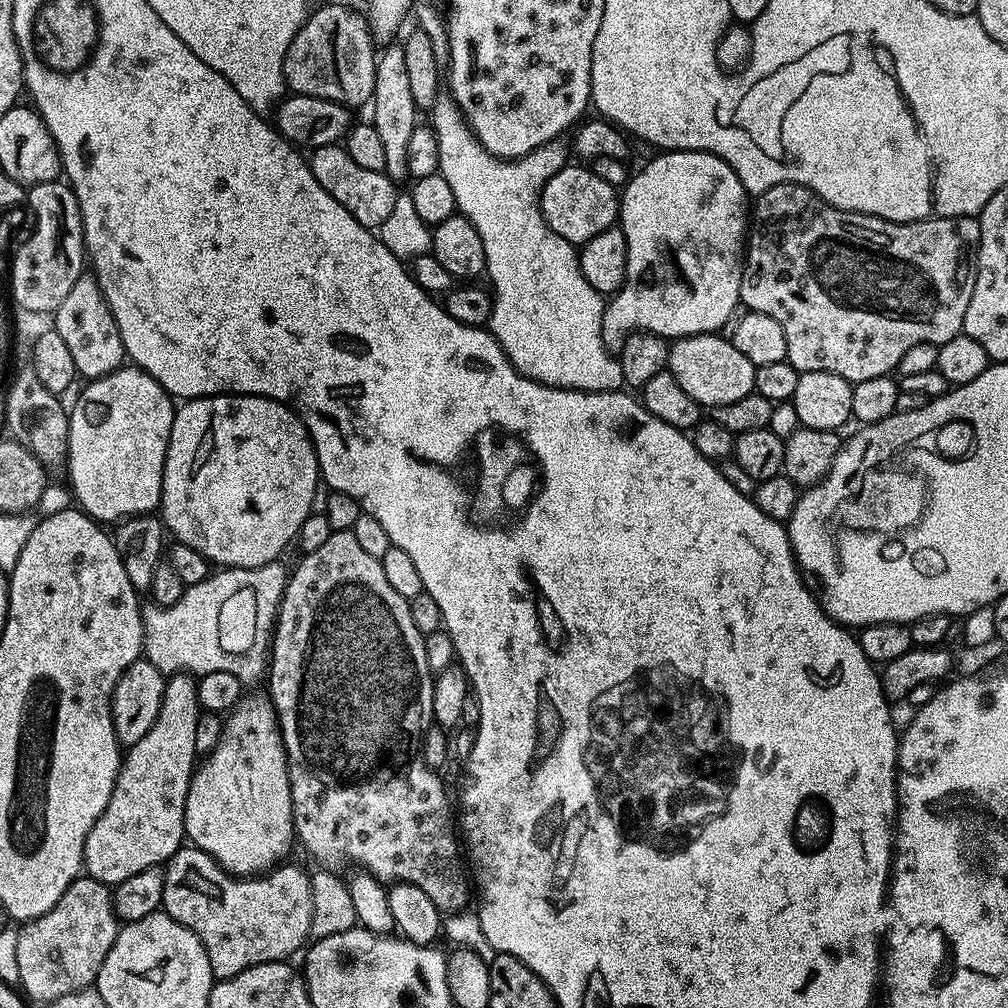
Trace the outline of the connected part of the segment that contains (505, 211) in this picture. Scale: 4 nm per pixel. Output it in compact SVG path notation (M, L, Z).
M440 94L430 111L430 127L438 142L438 173L450 184L459 215L465 216L482 238L484 267L492 279L490 331L514 368L551 388L575 388L577 392L614 392L625 387L619 359L603 344L602 318L605 297L580 272L577 245L562 238L545 222L538 195L544 182L566 166L563 139L547 140L519 158L499 158L487 152L472 135L451 95Z

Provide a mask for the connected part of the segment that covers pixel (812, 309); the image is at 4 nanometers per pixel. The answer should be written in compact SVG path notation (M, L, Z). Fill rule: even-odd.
M779 184L770 190L759 193L750 208L750 223L748 226L746 251L744 253L744 273L742 274L742 286L740 287L740 304L749 312L770 314L770 318L774 318L774 322L778 322L778 326L782 326L782 334L786 334L787 361L789 364L794 365L799 372L829 372L830 374L838 374L842 378L846 378L849 384L854 385L858 382L866 382L866 378L878 378L879 376L895 373L902 362L902 354L906 354L906 350L910 350L910 346L918 346L919 344L939 346L950 342L950 338L961 335L964 319L966 318L966 306L970 306L970 298L974 294L974 282L976 281L974 265L979 247L980 222L976 216L934 216L926 220L911 220L905 224L899 224L893 220L883 220L880 216L867 216L861 212L847 212L841 208L835 208L832 204L827 204L821 196L815 196L809 188L804 188L800 184Z

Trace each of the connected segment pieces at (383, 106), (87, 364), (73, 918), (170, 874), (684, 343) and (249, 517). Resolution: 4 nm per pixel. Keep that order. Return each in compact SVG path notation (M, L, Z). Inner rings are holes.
M388 46L379 53L376 61L376 81L372 91L370 122L382 137L382 146L386 150L386 166L384 172L393 181L400 182L408 176L408 147L410 134L418 127L418 109L414 97L410 94L409 75L406 74L406 63L400 46Z
M81 274L70 288L66 298L54 311L54 330L66 347L70 349L70 358L74 358L74 366L81 377L96 380L104 376L106 360L112 360L114 348L124 344L118 326L114 322L114 314L104 301L103 293L91 275Z
M81 875L45 916L19 929L18 984L24 987L23 995L29 1001L51 1002L71 992L91 989L106 954L114 946L117 931L116 905L109 885L100 884L93 876Z
M182 846L167 861L164 868L163 911L200 939L216 980L225 980L259 964L287 961L292 958L288 956L305 947L304 939L309 939L312 930L312 882L309 873L304 873L298 865L283 864L276 866L281 868L273 867L259 878L237 878L225 872L210 854L195 846Z
M720 334L681 336L668 349L667 371L678 378L678 386L682 386L694 402L708 410L738 402L738 398L746 398L754 392L756 365L732 345L731 339L722 337Z
M221 394L218 396L201 396L199 398L189 399L187 402L181 403L176 408L176 417L172 423L172 429L170 430L170 438L168 439L168 449L166 450L166 458L164 459L164 481L162 482L162 490L160 491L160 507L158 509L159 515L164 515L164 524L173 532L175 539L181 544L187 544L189 547L198 551L216 566L227 566L230 568L261 568L263 564L271 564L281 559L280 555L284 552L284 547L288 543L295 541L300 534L300 527L306 522L308 516L313 515L314 508L312 503L316 500L316 483L321 483L322 477L320 474L320 464L316 460L316 447L312 444L312 437L308 434L308 428L301 422L299 416L296 415L295 411L287 403L271 400L265 396L241 396L239 394Z

